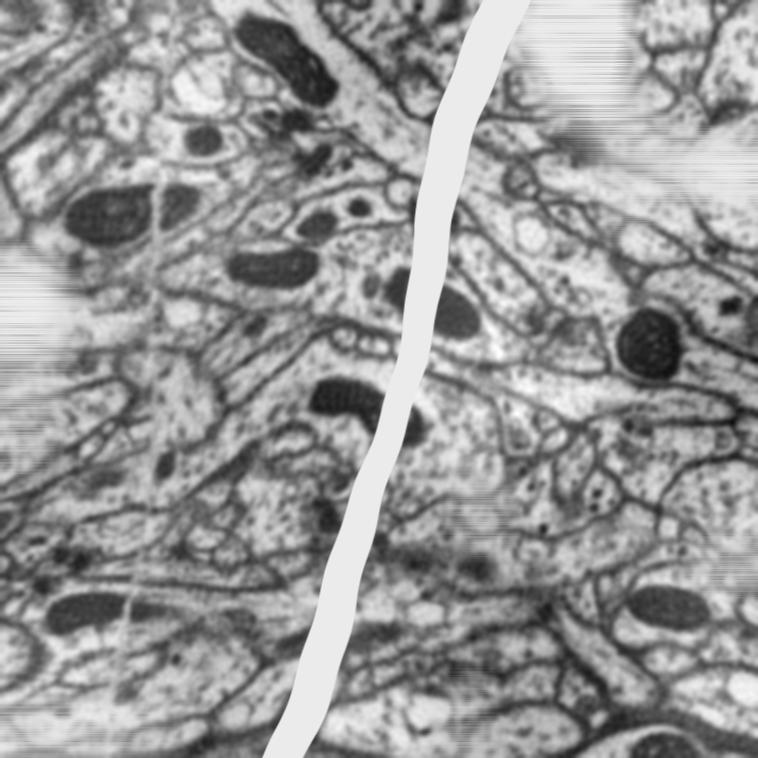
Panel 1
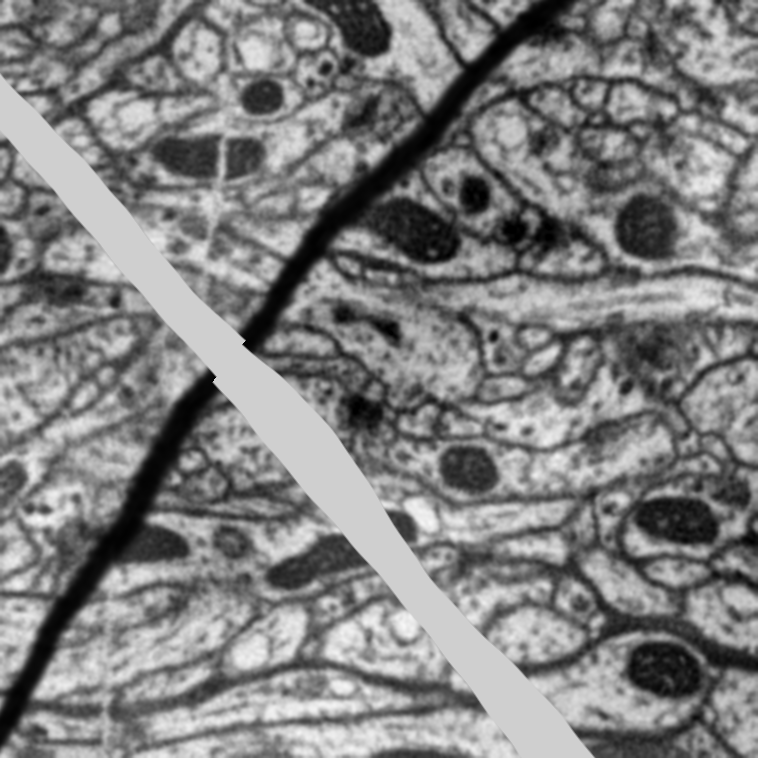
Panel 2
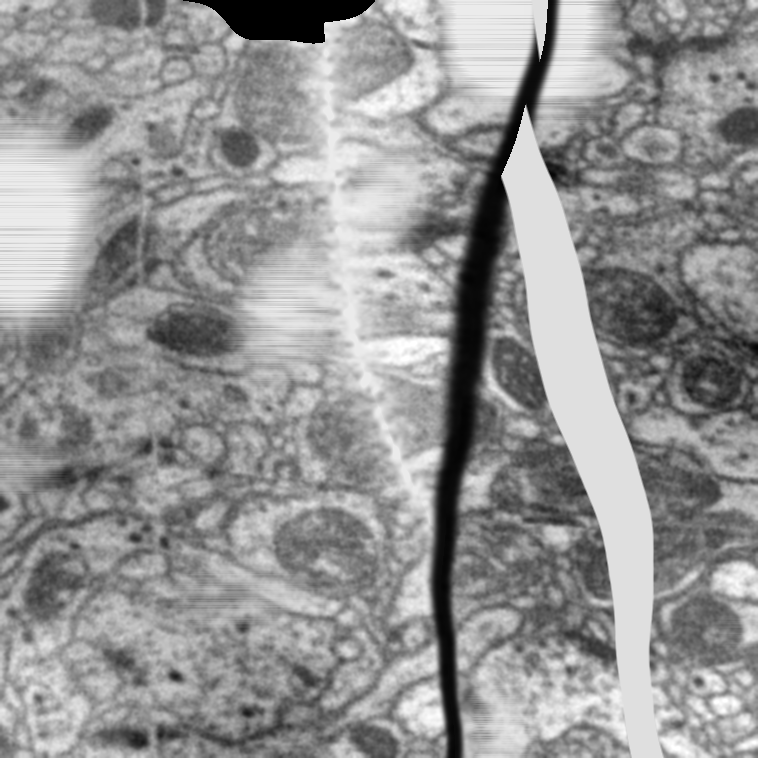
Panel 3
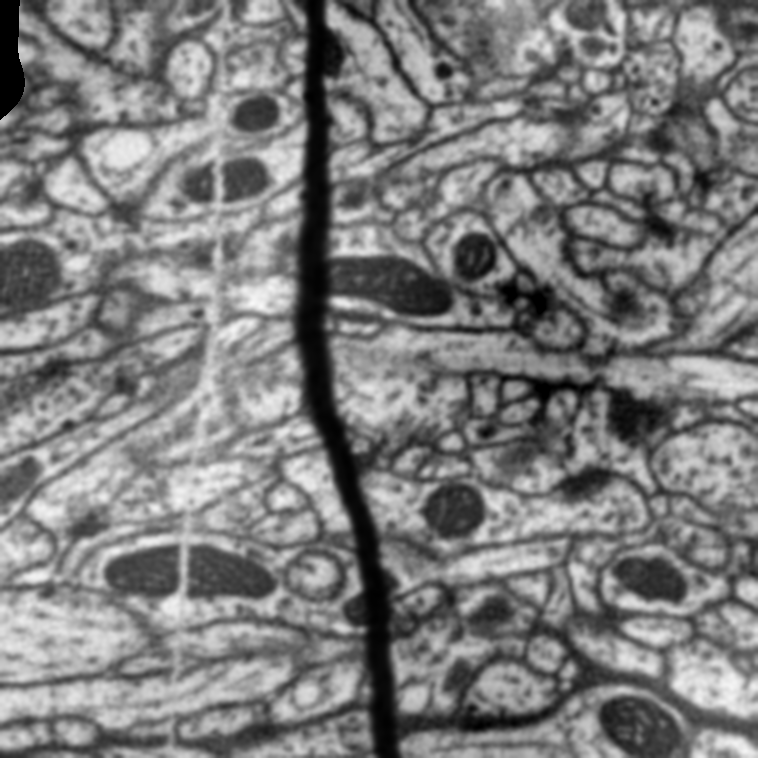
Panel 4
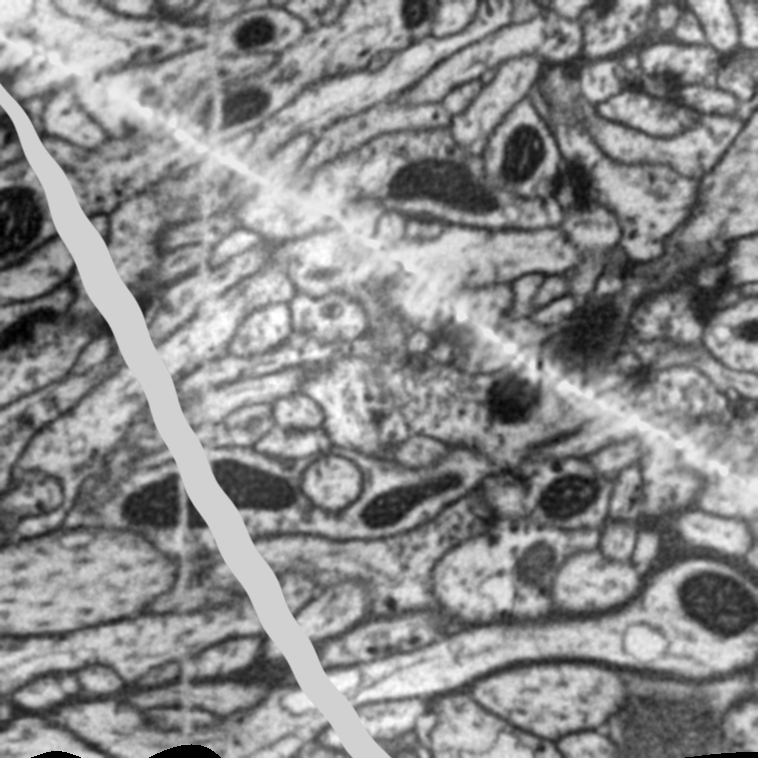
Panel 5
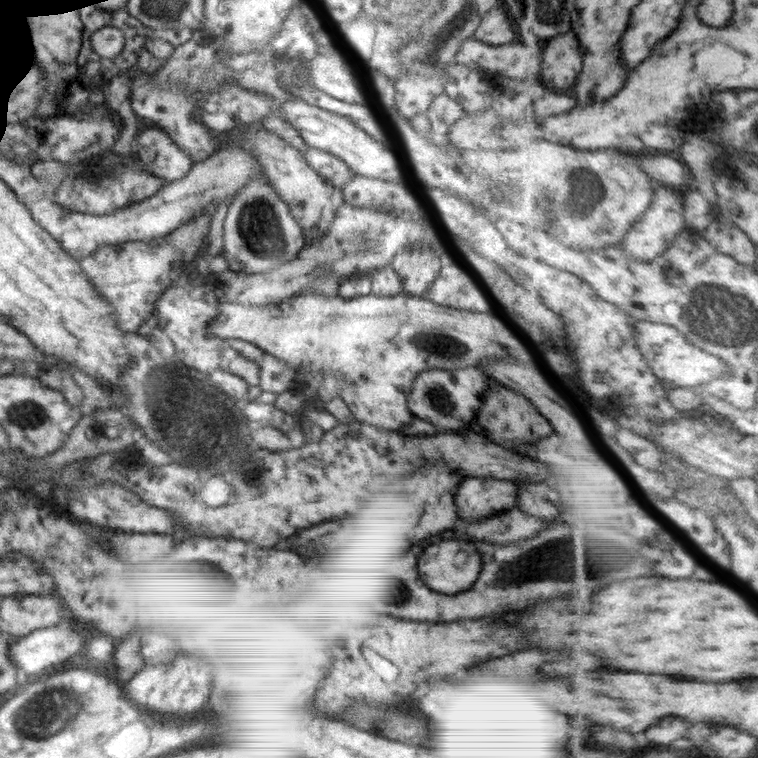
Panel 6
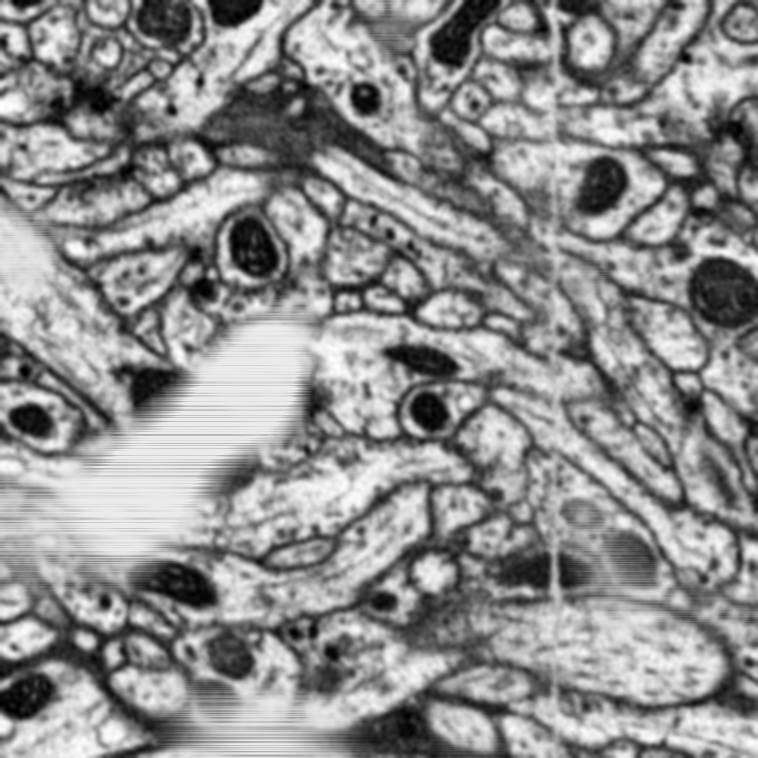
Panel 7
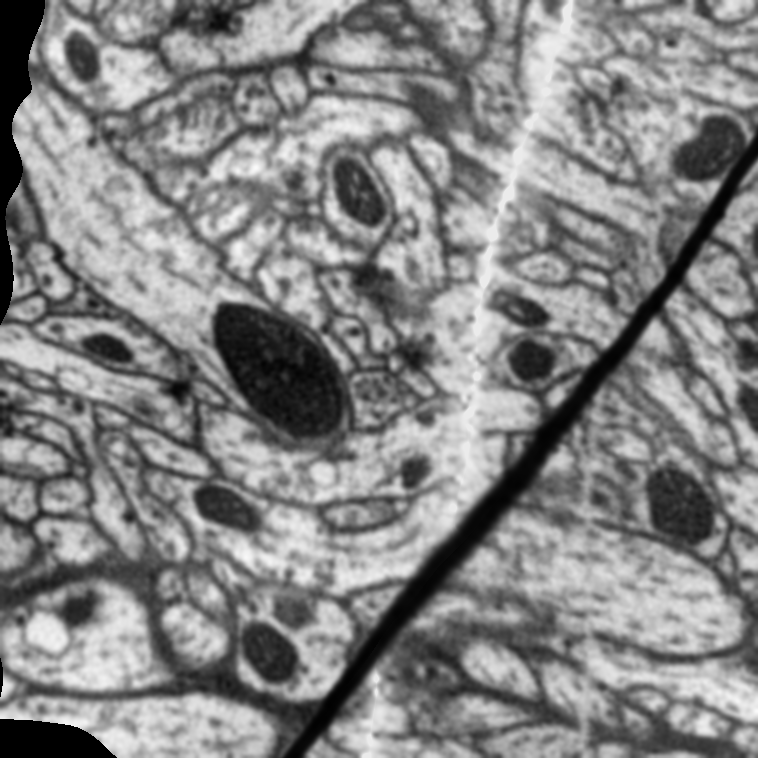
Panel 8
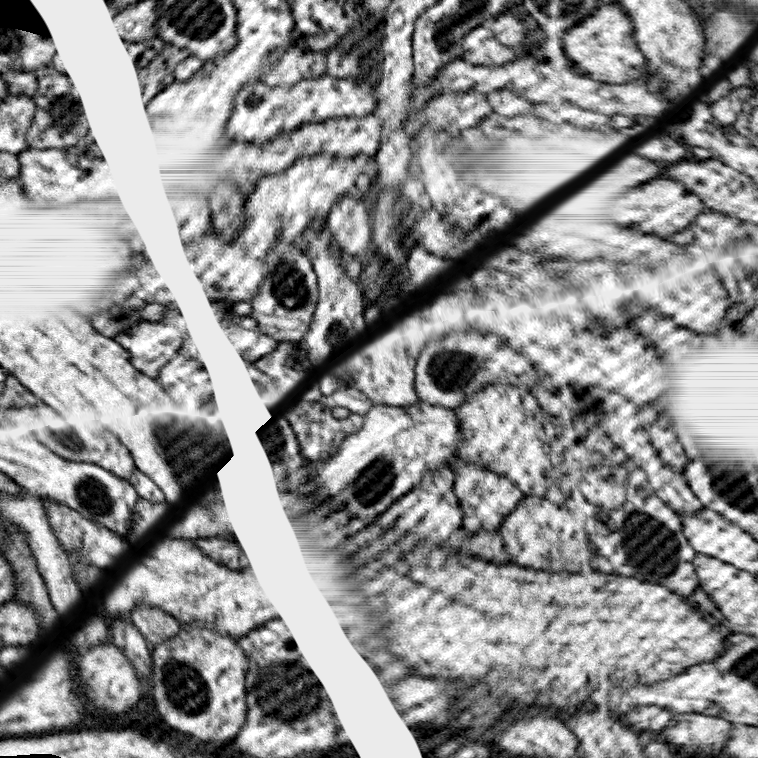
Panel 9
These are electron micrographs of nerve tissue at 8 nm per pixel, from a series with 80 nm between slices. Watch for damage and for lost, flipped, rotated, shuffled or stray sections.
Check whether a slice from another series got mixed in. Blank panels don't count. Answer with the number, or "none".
3

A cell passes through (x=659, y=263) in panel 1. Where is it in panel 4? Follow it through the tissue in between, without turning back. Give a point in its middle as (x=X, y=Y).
(x=651, y=186)

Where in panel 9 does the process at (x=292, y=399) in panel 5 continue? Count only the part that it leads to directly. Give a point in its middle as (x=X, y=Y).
(x=481, y=496)

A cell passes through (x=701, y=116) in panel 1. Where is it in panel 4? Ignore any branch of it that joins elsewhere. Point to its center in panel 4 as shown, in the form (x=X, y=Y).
(x=656, y=67)

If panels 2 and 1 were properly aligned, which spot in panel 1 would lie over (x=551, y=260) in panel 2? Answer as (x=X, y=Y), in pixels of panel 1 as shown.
(x=560, y=359)

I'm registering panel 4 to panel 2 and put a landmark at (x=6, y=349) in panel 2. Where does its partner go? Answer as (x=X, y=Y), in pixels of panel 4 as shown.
(x=50, y=362)

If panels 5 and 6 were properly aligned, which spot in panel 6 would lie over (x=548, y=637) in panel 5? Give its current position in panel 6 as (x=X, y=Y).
(x=226, y=723)

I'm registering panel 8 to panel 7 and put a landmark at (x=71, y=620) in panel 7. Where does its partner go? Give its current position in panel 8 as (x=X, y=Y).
(x=136, y=529)

